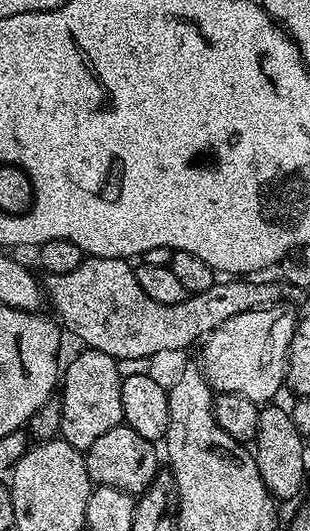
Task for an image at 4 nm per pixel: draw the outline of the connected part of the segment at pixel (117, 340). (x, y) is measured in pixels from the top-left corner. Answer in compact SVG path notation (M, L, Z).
M91 256L82 259L75 270L70 270L68 274L48 274L43 280L43 292L53 303L57 310L56 319L60 321L66 329L70 328L79 339L82 340L86 349L94 352L102 352L113 357L114 360L126 360L127 358L143 358L149 360L157 356L160 352L177 352L180 348L189 348L193 343L209 335L218 328L227 318L231 318L240 312L255 310L262 306L276 304L284 301L285 296L294 295L294 288L290 284L276 282L277 284L256 284L253 278L225 278L222 282L215 282L211 290L203 290L186 295L183 302L163 306L163 302L155 302L145 291L143 286L139 286L134 265L129 260L119 258L99 258Z

